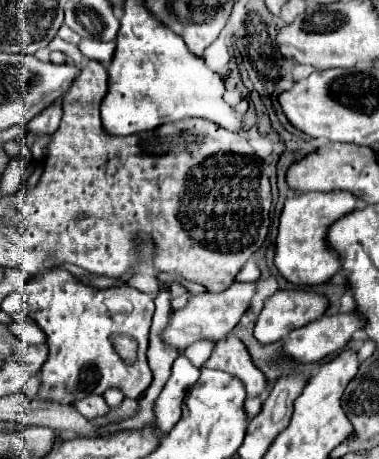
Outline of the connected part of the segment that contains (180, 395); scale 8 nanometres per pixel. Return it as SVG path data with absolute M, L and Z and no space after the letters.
M179 356L173 362L171 378L163 386L161 394L157 396L153 404L153 412L157 418L157 426L163 432L169 432L181 418L181 406L187 398L187 390L193 388L193 384L199 378L199 368L195 368L185 356Z

